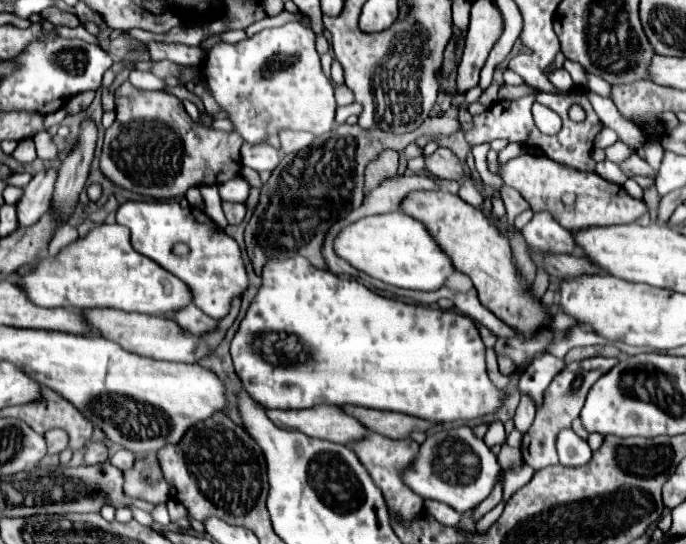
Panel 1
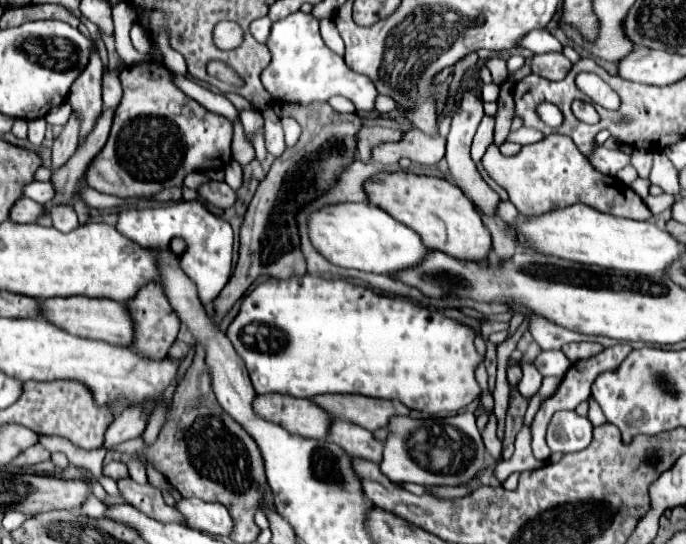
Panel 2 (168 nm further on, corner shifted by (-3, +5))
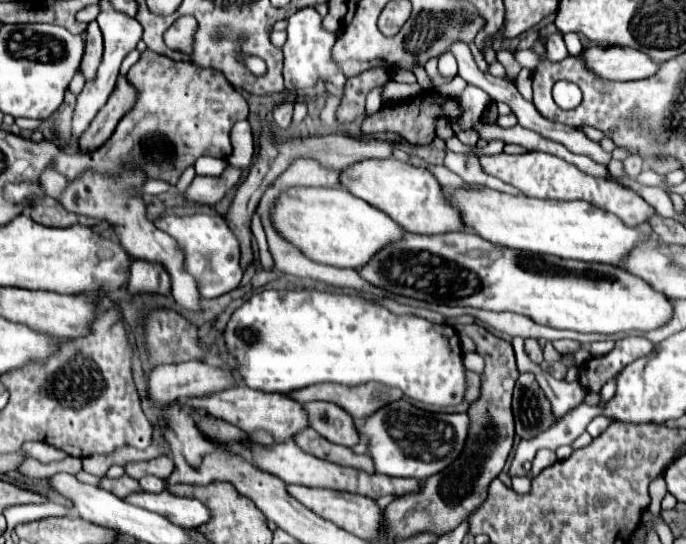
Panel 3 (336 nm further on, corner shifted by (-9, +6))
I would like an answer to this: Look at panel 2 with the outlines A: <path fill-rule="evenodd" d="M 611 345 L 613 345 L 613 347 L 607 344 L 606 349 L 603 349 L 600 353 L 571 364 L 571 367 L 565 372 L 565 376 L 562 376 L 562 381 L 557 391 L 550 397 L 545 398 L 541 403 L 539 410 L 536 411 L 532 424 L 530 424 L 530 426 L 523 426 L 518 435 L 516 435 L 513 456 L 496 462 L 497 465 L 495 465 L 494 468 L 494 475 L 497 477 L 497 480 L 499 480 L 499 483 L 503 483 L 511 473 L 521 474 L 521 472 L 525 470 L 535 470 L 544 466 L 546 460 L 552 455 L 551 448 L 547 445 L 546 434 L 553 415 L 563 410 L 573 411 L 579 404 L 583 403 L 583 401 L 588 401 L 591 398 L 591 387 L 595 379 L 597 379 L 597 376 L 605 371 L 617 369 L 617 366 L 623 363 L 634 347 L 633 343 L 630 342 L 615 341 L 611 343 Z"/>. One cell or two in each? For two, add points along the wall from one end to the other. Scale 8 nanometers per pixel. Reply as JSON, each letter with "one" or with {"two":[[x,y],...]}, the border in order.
{"A":{"two":[[530,426],[532,454],[544,463]]}}

